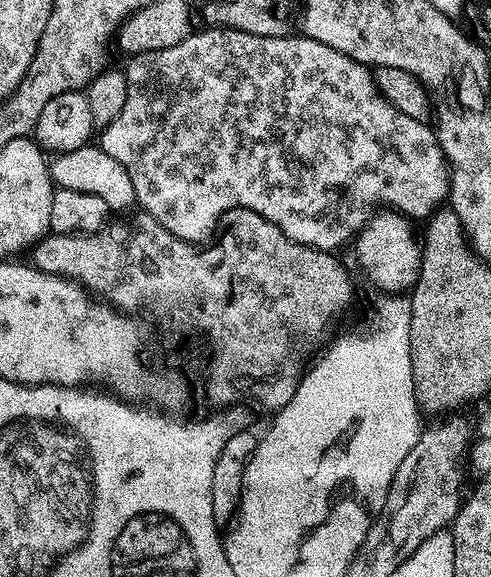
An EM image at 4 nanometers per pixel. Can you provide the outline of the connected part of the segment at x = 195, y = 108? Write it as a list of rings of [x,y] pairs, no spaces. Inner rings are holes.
[[[211,25],[208,26],[208,28],[208,31],[196,30],[189,37],[185,37],[185,41],[181,41],[177,45],[169,45],[169,49],[143,51],[140,55],[134,56],[134,58],[128,62],[131,64],[129,64],[128,67],[125,67],[125,74],[127,77],[127,96],[125,97],[125,105],[121,109],[121,113],[117,113],[117,117],[113,117],[113,121],[110,125],[102,128],[100,135],[103,136],[101,136],[100,139],[98,136],[97,139],[98,146],[102,147],[105,153],[109,153],[109,157],[113,157],[113,161],[121,161],[121,165],[125,165],[125,173],[129,173],[129,181],[133,181],[133,193],[135,194],[136,204],[138,204],[146,214],[154,217],[161,225],[165,225],[165,229],[169,229],[169,233],[173,233],[179,239],[184,239],[186,243],[193,243],[196,245],[206,244],[208,240],[216,234],[219,226],[219,218],[221,218],[223,214],[229,209],[244,207],[245,209],[253,209],[253,213],[257,213],[262,219],[267,219],[270,223],[275,223],[277,229],[281,229],[281,233],[285,233],[285,237],[289,237],[293,241],[304,243],[310,247],[316,247],[322,251],[335,253],[340,250],[338,247],[341,246],[346,239],[351,241],[358,236],[359,232],[362,231],[364,224],[367,223],[369,216],[380,205],[388,205],[390,208],[396,209],[397,211],[412,217],[414,220],[418,221],[418,219],[420,219],[420,221],[423,221],[426,220],[440,204],[442,204],[439,203],[442,199],[444,202],[444,200],[450,196],[451,177],[447,166],[447,157],[439,144],[438,134],[436,134],[428,124],[417,121],[413,117],[407,117],[405,113],[401,113],[401,109],[397,109],[394,104],[390,103],[382,92],[379,91],[379,86],[375,83],[372,68],[368,67],[367,64],[358,63],[353,57],[349,57],[337,49],[329,49],[329,45],[321,45],[321,41],[313,41],[299,33],[282,35],[281,37],[261,37],[257,33],[238,31],[237,28],[233,27]]]

